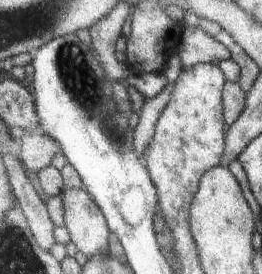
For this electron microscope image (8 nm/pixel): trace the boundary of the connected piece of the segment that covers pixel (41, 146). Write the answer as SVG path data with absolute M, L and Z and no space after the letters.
M40 130L26 132L18 142L21 148L18 156L30 172L38 173L51 166L55 155L59 155L59 153L63 155L61 146Z

